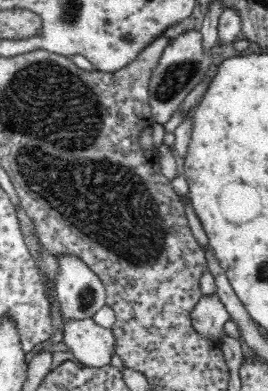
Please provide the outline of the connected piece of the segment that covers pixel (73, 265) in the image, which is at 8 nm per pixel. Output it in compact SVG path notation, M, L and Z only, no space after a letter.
M56 256L60 272L55 288L63 320L92 319L106 305L105 285L75 256Z

